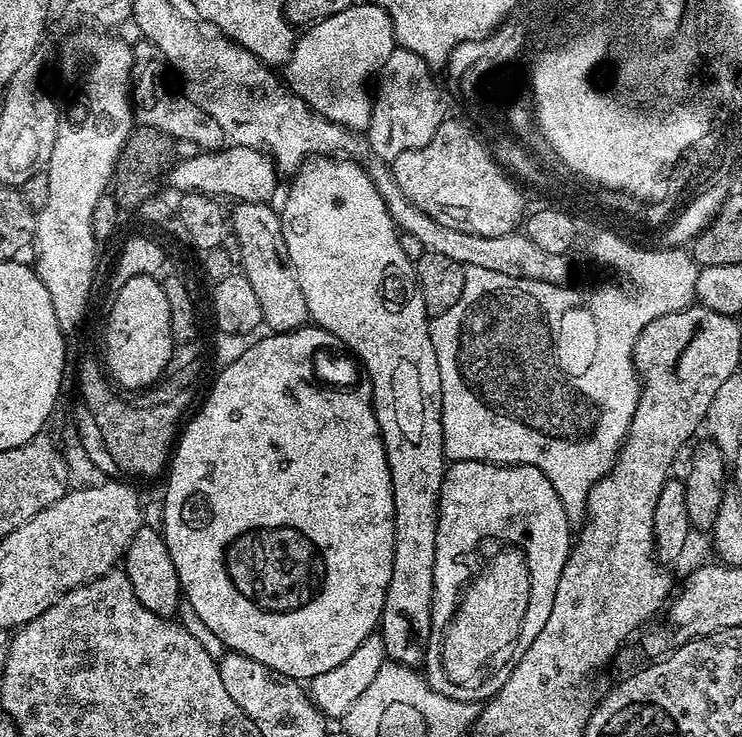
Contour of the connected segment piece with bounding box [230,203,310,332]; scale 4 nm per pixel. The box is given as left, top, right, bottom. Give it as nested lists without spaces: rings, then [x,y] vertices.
[[[237,203],[235,207],[230,212],[230,230],[238,236],[242,246],[242,258],[238,264],[258,298],[263,323],[269,324],[272,332],[292,332],[305,327],[310,320],[306,298],[302,295],[302,286],[298,286],[296,271],[288,260],[279,211],[275,207],[272,209],[271,203]]]

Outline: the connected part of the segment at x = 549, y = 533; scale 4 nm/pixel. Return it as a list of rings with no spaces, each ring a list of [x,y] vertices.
[[[458,460],[447,465],[440,491],[438,534],[434,542],[434,601],[451,598],[452,564],[470,555],[479,546],[480,540],[487,536],[497,536],[505,540],[505,545],[515,546],[528,564],[530,598],[518,639],[521,645],[527,646],[538,638],[538,634],[542,634],[542,626],[546,626],[546,621],[550,619],[550,610],[558,594],[558,578],[562,578],[562,570],[568,565],[574,543],[574,528],[562,506],[562,498],[558,498],[558,490],[550,486],[550,478],[546,478],[542,470],[525,464],[487,464],[477,460]]]

